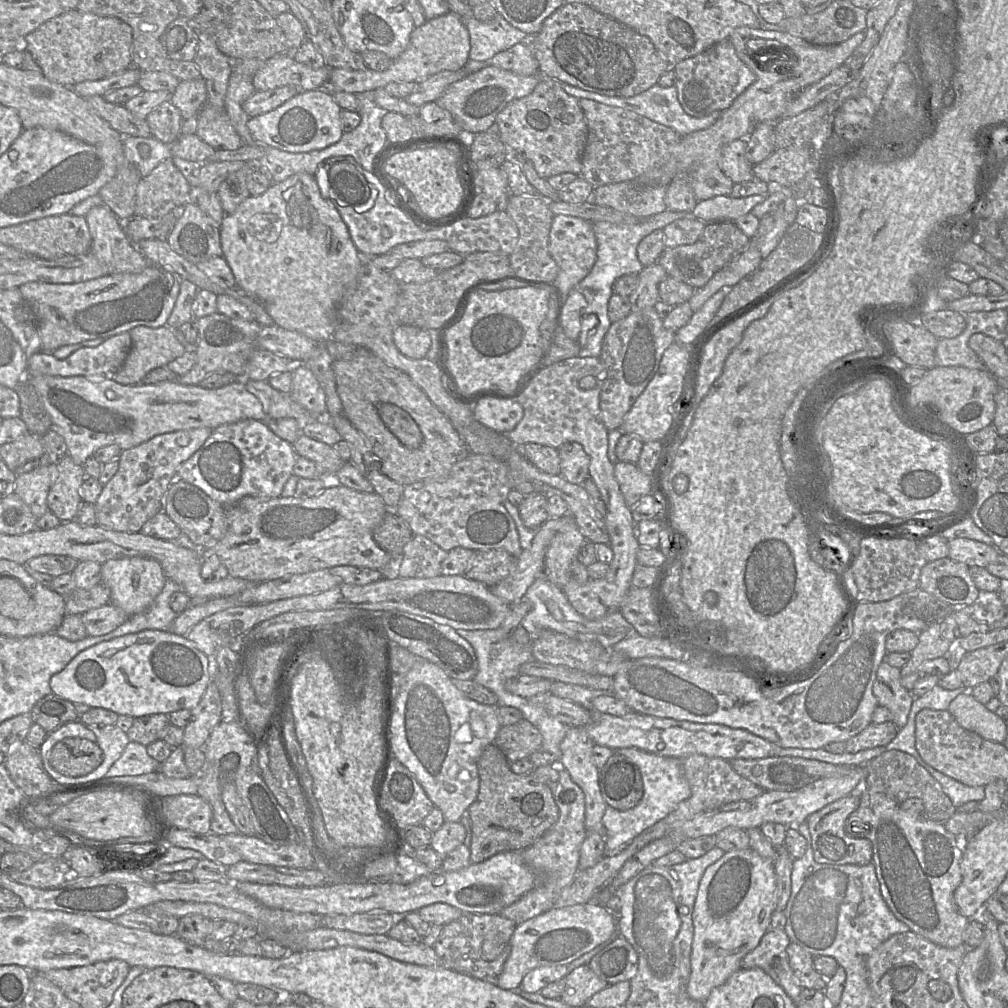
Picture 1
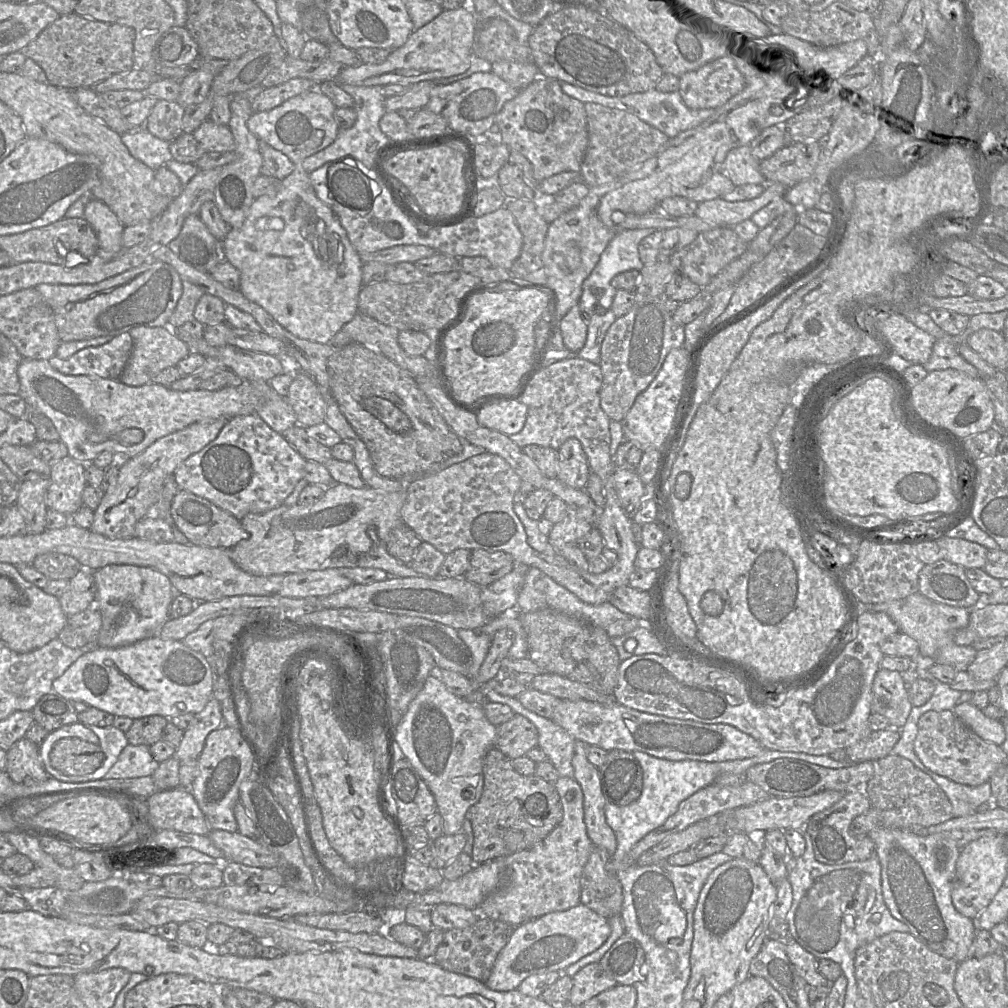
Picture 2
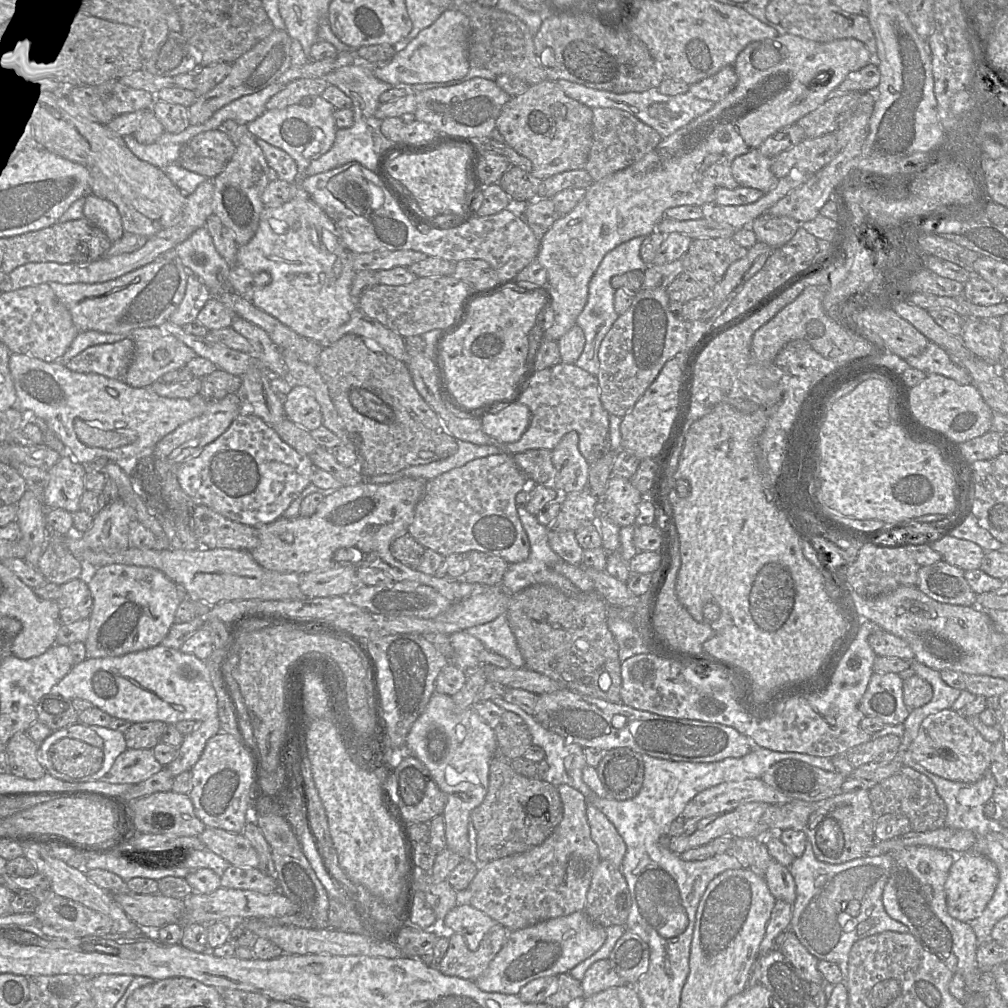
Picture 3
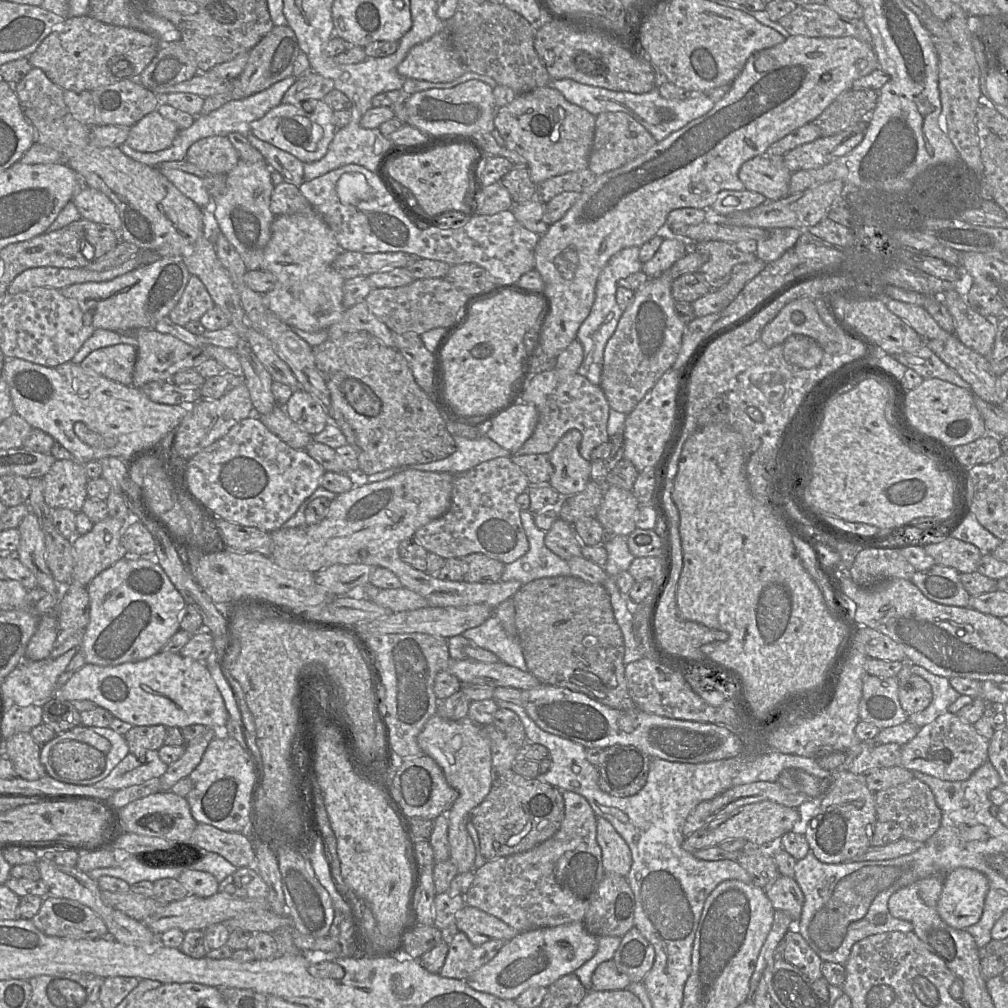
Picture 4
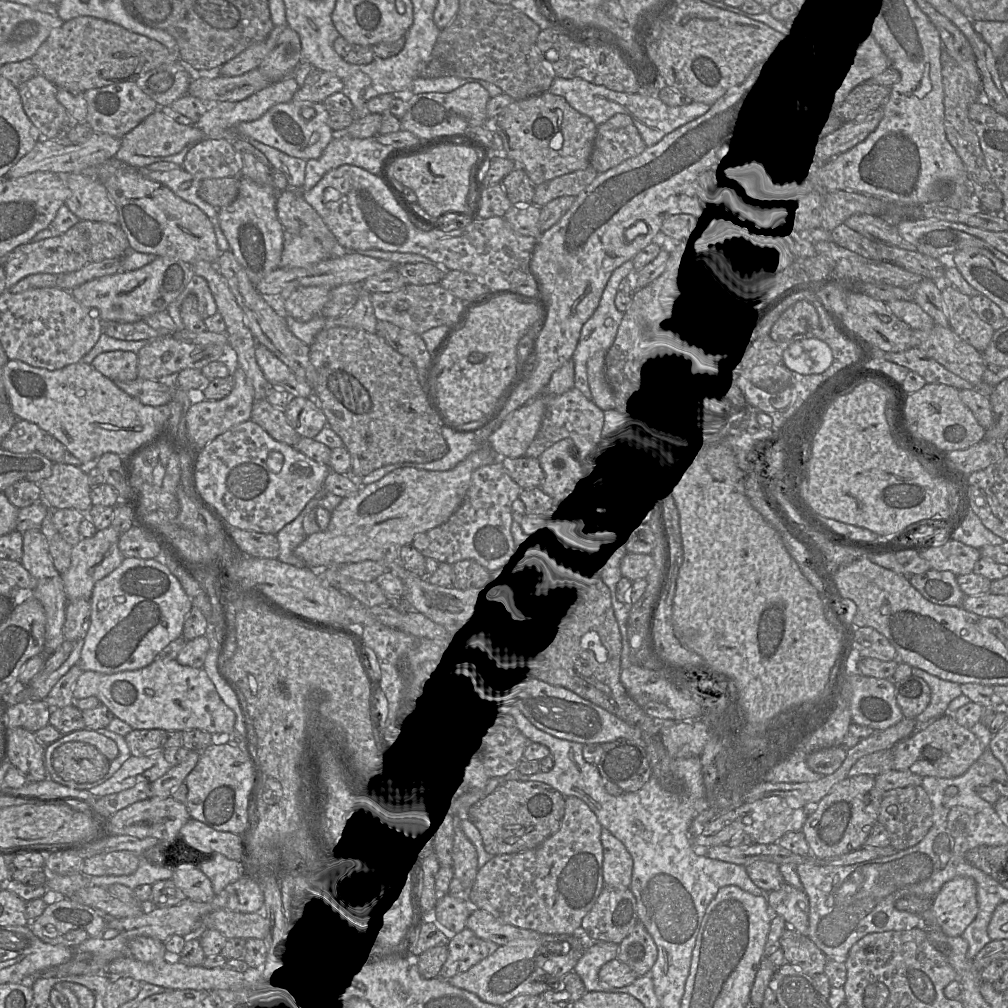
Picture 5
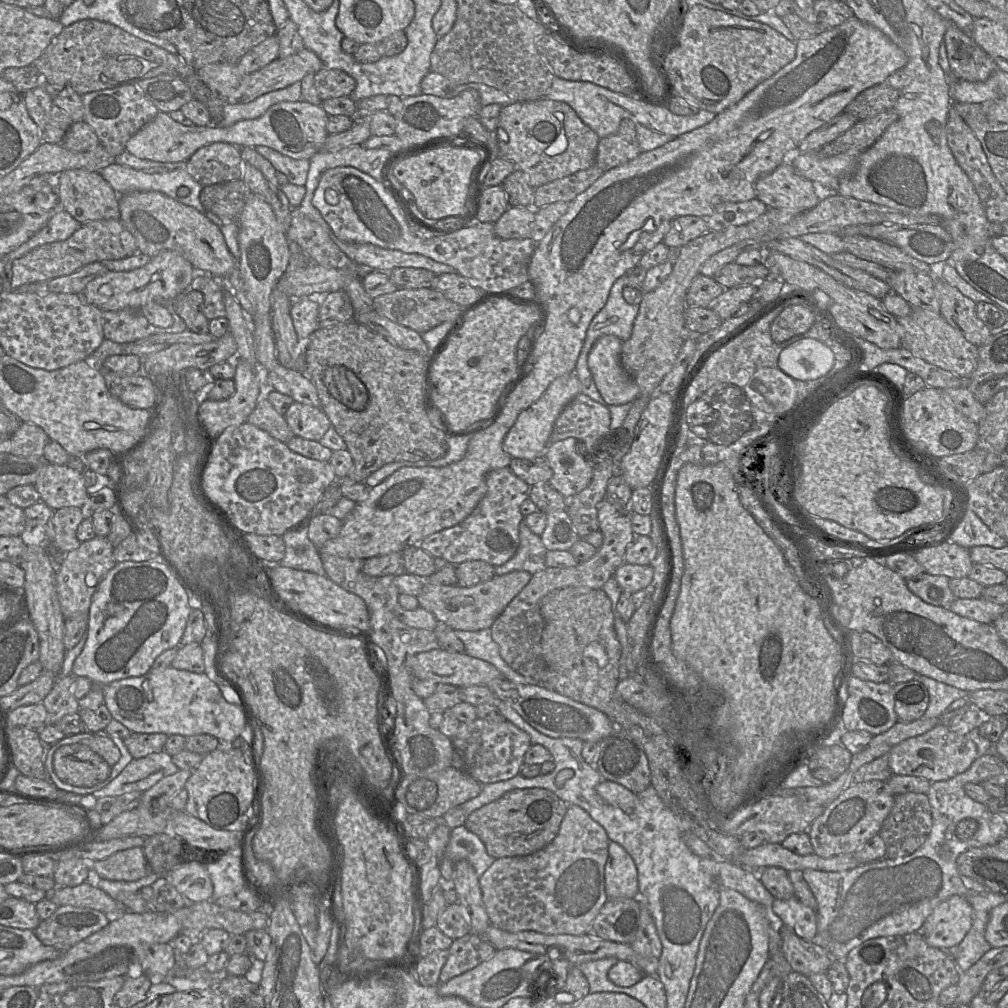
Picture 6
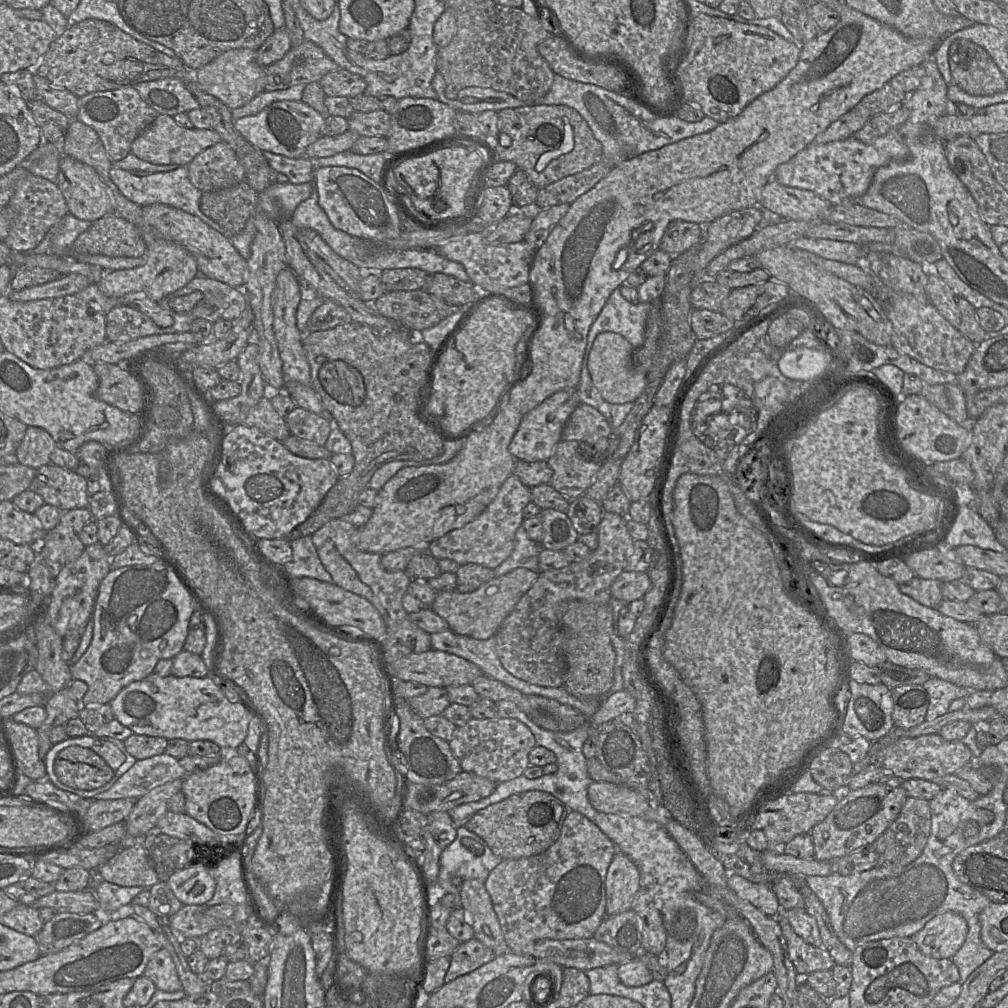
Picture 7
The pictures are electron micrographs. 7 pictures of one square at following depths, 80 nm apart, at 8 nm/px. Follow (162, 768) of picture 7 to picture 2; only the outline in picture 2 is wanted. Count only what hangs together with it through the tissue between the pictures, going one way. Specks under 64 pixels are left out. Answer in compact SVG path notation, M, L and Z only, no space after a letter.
M128 743L103 779L127 779L152 776L158 768L159 763L151 755L149 747Z

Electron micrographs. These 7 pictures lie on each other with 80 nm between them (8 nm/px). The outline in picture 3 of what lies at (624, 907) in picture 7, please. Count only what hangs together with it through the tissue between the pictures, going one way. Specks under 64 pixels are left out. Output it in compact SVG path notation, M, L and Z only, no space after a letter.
M587 803L587 820L591 838L596 843L601 860L620 868L626 853L626 844L609 819L594 805Z

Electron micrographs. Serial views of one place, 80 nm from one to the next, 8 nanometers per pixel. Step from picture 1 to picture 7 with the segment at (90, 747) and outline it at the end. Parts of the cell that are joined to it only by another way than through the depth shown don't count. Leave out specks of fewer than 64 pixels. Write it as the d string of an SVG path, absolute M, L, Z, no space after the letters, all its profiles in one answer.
M73 745L58 752L54 772L71 788L93 790L108 783L115 771L90 748Z

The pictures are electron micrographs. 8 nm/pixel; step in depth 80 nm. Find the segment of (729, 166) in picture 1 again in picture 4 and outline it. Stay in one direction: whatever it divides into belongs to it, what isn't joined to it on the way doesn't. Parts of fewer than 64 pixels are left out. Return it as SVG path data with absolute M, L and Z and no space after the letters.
M768 152L743 163L738 173L746 190L764 195L767 201L776 201L789 194L791 175L783 156Z

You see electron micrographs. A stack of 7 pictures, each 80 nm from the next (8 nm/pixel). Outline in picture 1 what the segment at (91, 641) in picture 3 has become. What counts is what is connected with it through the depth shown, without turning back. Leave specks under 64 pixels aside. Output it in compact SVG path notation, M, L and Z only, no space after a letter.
M127 557L108 560L101 567L101 582L110 589L110 603L122 609L129 617L149 609L162 592L166 581L160 563L151 558Z

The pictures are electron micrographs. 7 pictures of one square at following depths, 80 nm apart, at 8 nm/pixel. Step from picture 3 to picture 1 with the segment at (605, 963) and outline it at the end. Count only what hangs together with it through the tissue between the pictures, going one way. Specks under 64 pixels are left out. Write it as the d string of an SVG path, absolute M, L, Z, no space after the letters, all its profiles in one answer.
M588 965L575 968L565 980L566 986L560 1000L570 1006L584 1006L594 994L608 986Z

